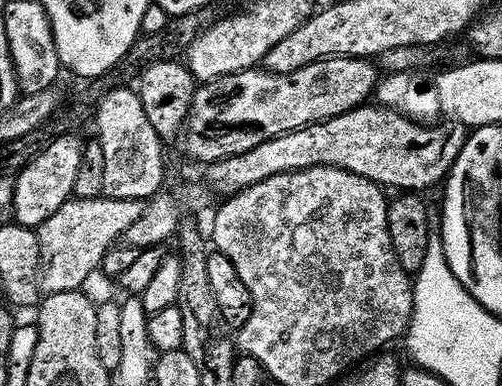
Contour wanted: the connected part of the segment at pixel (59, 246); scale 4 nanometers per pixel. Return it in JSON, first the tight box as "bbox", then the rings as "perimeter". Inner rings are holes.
{"bbox":[37,197,144,295],"perimeter":[[[98,197],[67,199],[37,229],[39,236],[39,290],[52,295],[78,291],[94,271],[100,270],[105,253],[141,217],[144,200]]]}

